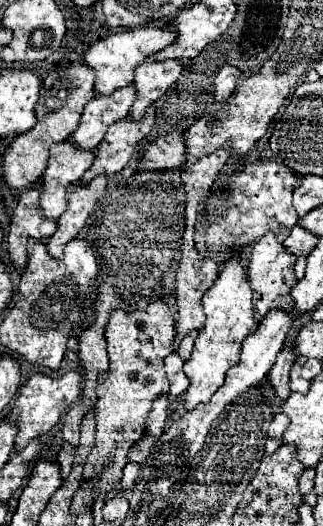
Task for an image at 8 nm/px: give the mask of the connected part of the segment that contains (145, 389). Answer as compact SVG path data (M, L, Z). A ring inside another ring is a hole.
M162 299L148 303L144 309L136 307L132 311L112 309L108 325L104 329L108 345L108 371L98 375L98 403L96 403L96 443L84 465L84 477L92 477L104 471L104 479L98 481L94 499L98 495L108 495L122 479L122 469L126 465L126 455L130 447L144 437L146 415L152 401L160 393L168 393L168 381L164 373L164 357L172 353L174 339L174 319L170 305Z

